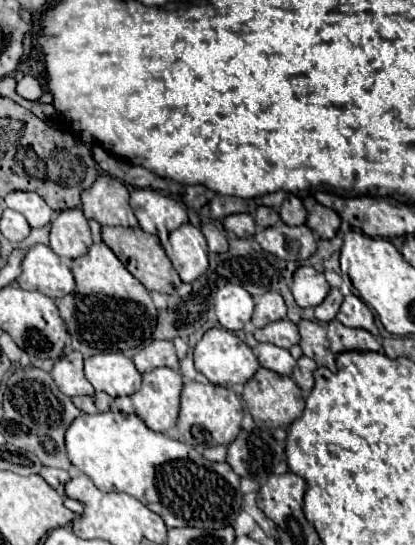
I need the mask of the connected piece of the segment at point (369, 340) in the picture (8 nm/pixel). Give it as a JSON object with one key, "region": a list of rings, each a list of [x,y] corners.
{"region":[[[337,319],[329,321],[327,339],[329,339],[331,351],[335,355],[339,355],[343,351],[375,351],[375,353],[381,353],[383,351],[381,343],[369,331],[345,327]]]}

